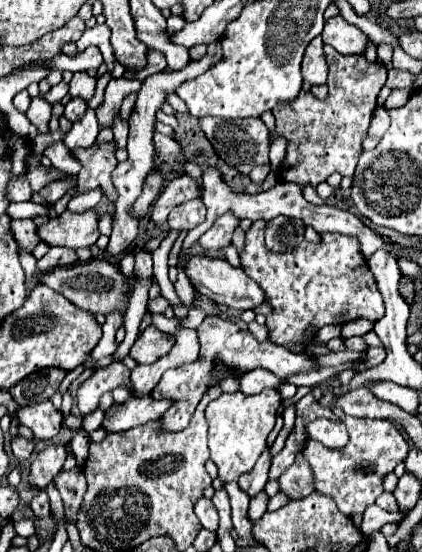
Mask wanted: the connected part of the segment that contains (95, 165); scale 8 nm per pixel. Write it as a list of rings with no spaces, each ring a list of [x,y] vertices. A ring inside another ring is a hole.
[[[104,143],[104,145],[92,145],[88,149],[74,149],[74,155],[82,161],[82,171],[78,173],[78,189],[80,193],[100,187],[104,195],[108,195],[112,201],[116,199],[116,191],[112,187],[110,173],[116,167],[116,143]]]

